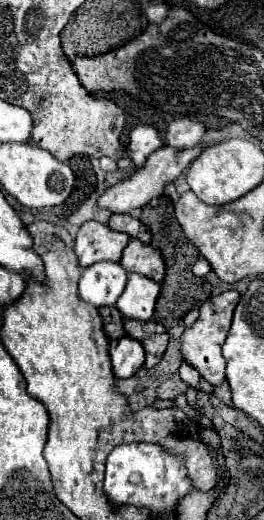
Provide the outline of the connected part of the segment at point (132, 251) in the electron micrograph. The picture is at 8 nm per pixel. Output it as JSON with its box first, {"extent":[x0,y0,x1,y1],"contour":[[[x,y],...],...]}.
{"extent":[120,240,164,282],"contour":[[[130,240],[130,244],[126,246],[120,266],[126,272],[144,274],[146,278],[150,278],[154,282],[162,282],[162,278],[164,278],[164,260],[162,260],[160,252],[154,250],[152,246],[144,246],[142,242],[136,242],[136,240]]]}

